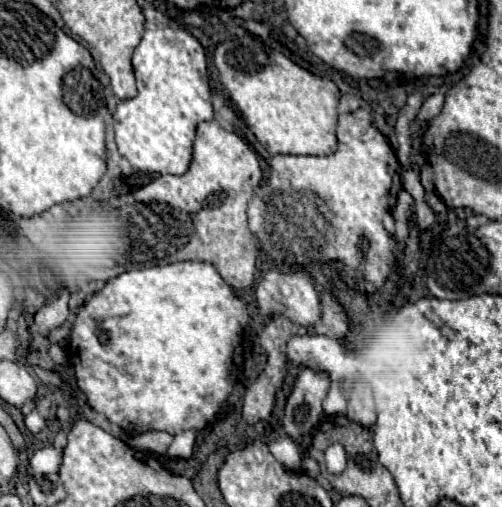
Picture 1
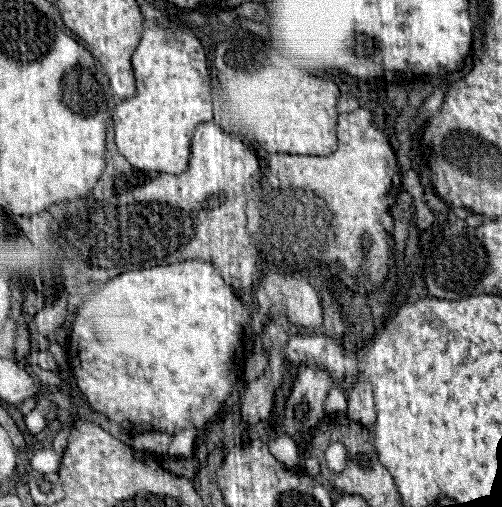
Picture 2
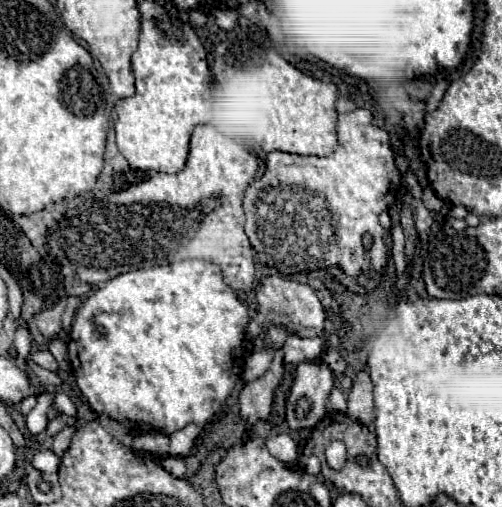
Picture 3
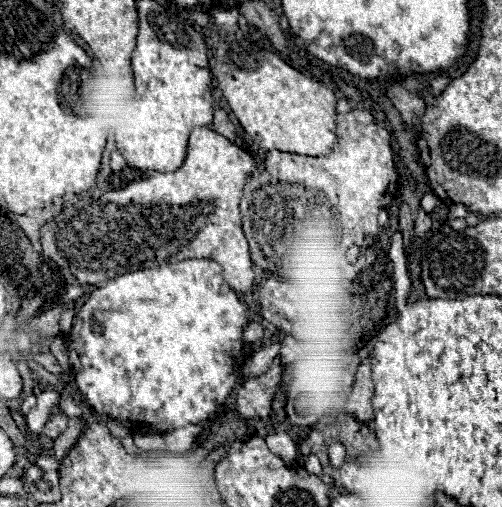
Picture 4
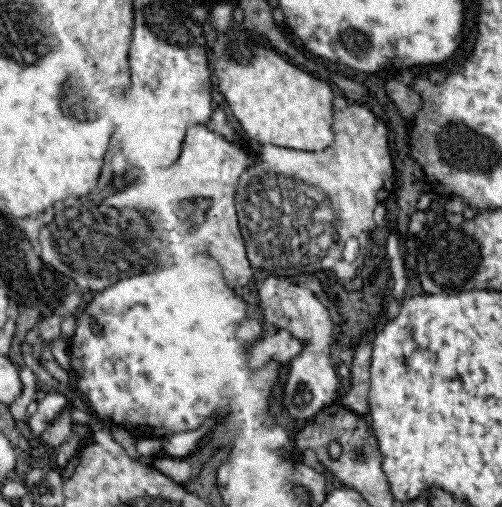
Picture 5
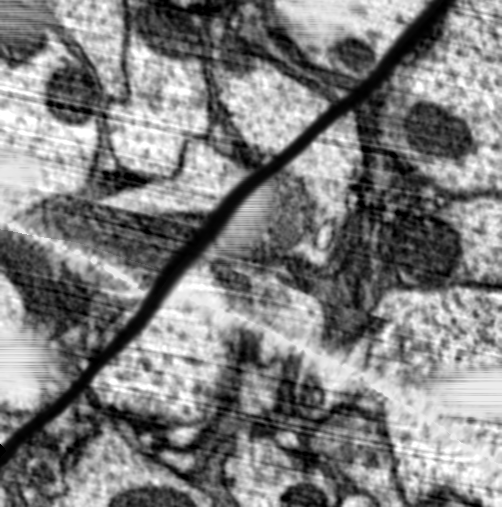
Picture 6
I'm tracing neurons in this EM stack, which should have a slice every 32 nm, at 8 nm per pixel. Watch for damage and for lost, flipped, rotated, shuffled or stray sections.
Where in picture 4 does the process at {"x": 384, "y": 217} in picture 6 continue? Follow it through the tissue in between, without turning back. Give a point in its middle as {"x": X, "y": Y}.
{"x": 423, "y": 224}

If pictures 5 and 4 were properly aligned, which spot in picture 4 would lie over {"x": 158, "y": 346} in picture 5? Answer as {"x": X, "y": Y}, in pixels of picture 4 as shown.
{"x": 156, "y": 341}

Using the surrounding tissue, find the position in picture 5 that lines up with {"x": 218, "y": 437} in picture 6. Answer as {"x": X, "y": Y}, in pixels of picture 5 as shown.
{"x": 214, "y": 445}

